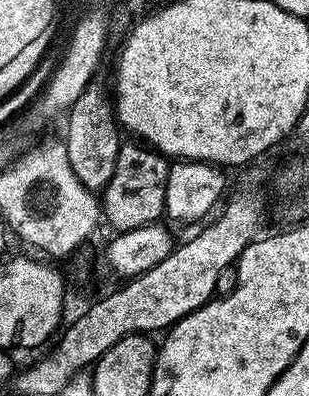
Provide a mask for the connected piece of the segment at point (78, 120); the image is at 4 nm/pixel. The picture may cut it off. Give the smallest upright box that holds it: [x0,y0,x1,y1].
[63,75,123,193]

